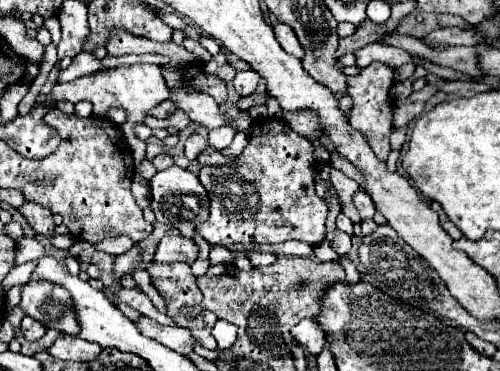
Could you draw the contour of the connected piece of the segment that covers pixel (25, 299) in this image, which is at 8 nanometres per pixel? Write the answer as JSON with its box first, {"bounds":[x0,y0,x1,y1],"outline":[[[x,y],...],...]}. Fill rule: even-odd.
{"bounds":[19,281,79,337],"outline":[[[29,281],[21,289],[19,307],[29,317],[43,323],[45,329],[57,329],[65,337],[79,335],[79,321],[71,293],[61,285],[53,285],[49,281]]]}

